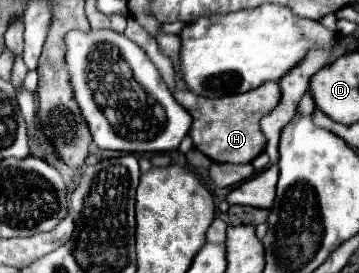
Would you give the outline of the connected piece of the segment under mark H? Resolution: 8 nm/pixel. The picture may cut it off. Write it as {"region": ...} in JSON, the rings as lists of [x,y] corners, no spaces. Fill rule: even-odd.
{"region":[[[177,75],[177,89],[175,99],[179,105],[187,105],[185,109],[193,117],[189,137],[193,139],[195,149],[199,149],[205,157],[217,163],[249,163],[265,149],[265,135],[259,129],[259,121],[265,113],[269,113],[279,103],[281,91],[275,81],[263,83],[261,87],[241,93],[241,95],[229,95],[229,97],[217,97],[207,99],[191,93],[181,77]]]}

